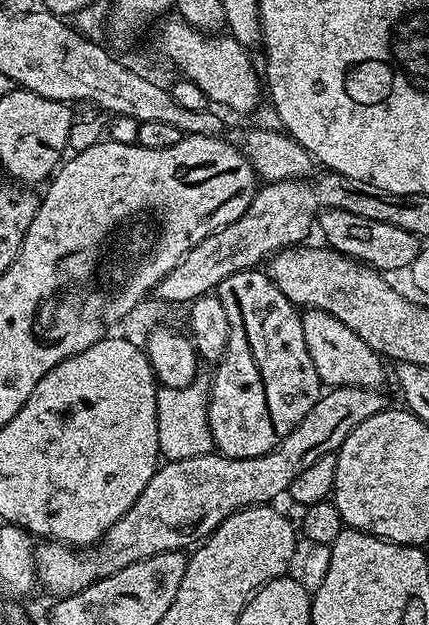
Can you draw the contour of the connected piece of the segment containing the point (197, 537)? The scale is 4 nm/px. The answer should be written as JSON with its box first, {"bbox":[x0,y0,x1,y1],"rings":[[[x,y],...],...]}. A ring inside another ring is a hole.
{"bbox":[33,387,387,597],"rings":[[[372,387],[326,390],[311,413],[307,413],[307,417],[283,437],[279,446],[259,457],[232,459],[220,453],[210,453],[162,462],[151,481],[147,481],[147,489],[139,493],[135,505],[131,505],[131,509],[107,529],[101,542],[84,549],[56,541],[38,542],[33,552],[38,584],[46,587],[53,597],[74,595],[90,587],[97,579],[127,569],[127,565],[135,561],[200,544],[224,519],[231,517],[231,513],[242,511],[244,507],[272,504],[275,497],[288,492],[291,481],[295,481],[303,469],[319,461],[319,457],[336,453],[351,429],[363,425],[367,417],[375,417],[375,413],[386,410],[387,403],[381,393]]]}

